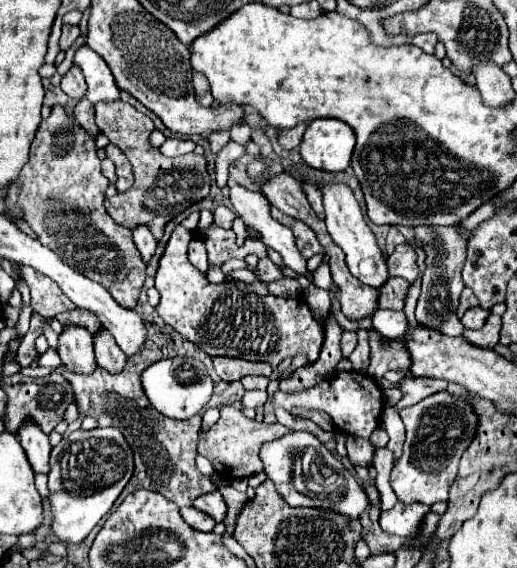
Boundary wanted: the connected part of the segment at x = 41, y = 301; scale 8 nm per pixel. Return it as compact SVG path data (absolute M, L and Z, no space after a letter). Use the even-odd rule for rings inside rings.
M22 265L22 275L30 287L30 293L32 293L30 305L36 313L44 317L56 317L62 311L76 309L76 305L62 293L58 283L54 283L50 277L24 265Z

